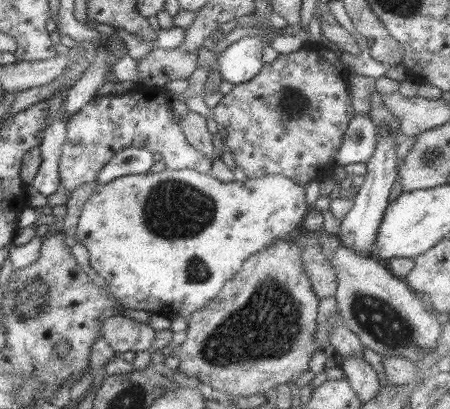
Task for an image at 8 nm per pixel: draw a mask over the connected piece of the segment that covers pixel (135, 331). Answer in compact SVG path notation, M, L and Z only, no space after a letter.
M112 315L100 323L99 336L112 348L116 355L123 352L148 351L156 331L147 324L124 315Z

